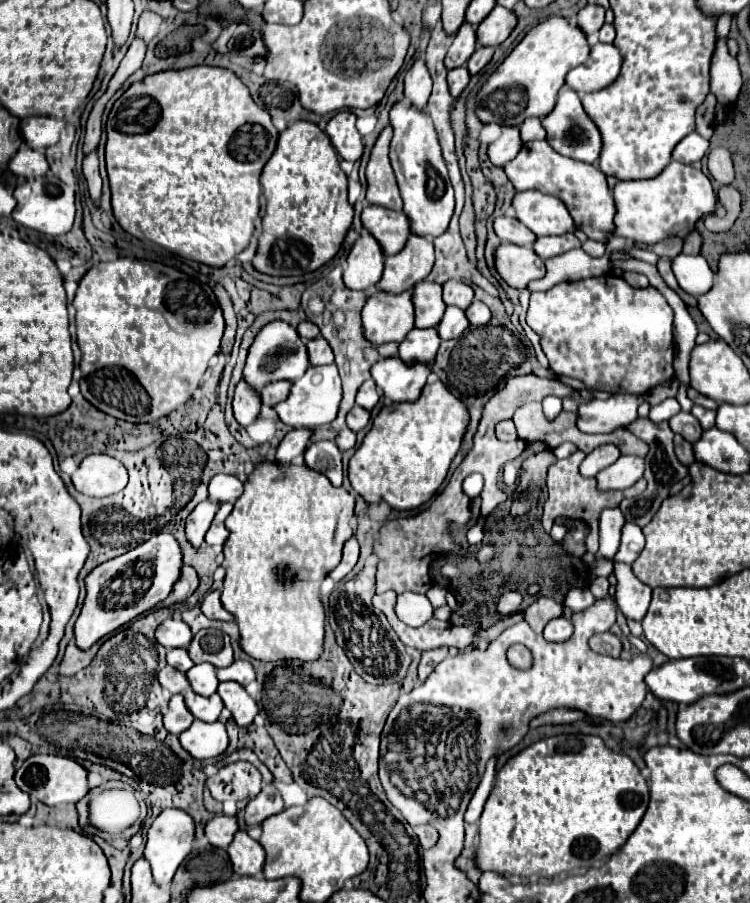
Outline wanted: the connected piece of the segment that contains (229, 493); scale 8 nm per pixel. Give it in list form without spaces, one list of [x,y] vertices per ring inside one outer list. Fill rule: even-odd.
[[[214,475],[208,485],[208,497],[216,503],[236,501],[242,495],[242,481],[234,475]]]

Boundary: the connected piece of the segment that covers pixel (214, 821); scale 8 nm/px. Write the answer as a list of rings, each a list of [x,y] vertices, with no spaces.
[[[216,815],[206,823],[206,837],[214,847],[226,849],[232,843],[234,833],[238,831],[238,821],[236,817],[228,815]]]

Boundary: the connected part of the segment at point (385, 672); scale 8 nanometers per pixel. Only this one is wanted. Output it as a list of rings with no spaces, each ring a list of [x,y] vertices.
[[[372,553],[358,575],[354,575],[346,583],[340,583],[332,591],[332,595],[328,599],[328,607],[326,607],[326,617],[328,617],[328,623],[334,631],[334,635],[336,635],[338,645],[344,649],[344,653],[348,655],[356,673],[364,681],[368,681],[368,683],[396,683],[406,675],[406,669],[410,665],[410,655],[406,655],[406,647],[392,631],[384,613],[372,605],[372,595],[376,590],[378,561],[378,556]]]

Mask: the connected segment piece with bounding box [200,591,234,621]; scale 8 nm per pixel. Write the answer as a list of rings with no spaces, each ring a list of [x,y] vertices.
[[[210,591],[204,601],[202,601],[202,613],[208,617],[208,619],[218,619],[218,621],[234,621],[232,613],[228,613],[224,607],[222,607],[222,601],[220,601],[220,591]]]

